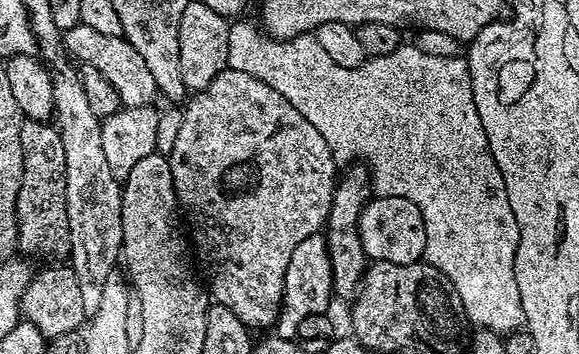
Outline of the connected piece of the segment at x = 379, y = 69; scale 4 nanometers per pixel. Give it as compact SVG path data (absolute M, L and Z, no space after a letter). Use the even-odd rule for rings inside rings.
M234 21L229 28L228 34L228 62L227 66L235 72L251 74L266 82L291 102L295 110L299 110L307 122L318 130L319 134L327 141L327 146L332 150L332 158L339 168L347 168L356 162L363 163L371 169L371 188L377 196L398 196L407 198L407 202L415 202L423 214L423 222L427 226L427 246L425 247L424 259L431 266L435 266L451 282L451 286L457 291L457 297L461 299L461 311L464 319L469 320L481 330L488 330L498 334L516 332L524 325L525 311L519 294L519 286L515 282L515 254L521 239L519 238L519 226L515 222L515 214L511 214L511 202L507 202L507 190L503 182L503 174L499 174L499 166L489 149L487 134L483 130L483 122L479 122L479 110L475 110L475 98L471 90L471 74L469 62L464 55L443 56L431 54L419 50L408 44L402 44L387 56L368 57L364 63L357 67L345 67L332 61L326 52L318 50L308 39L301 38L296 41L280 41L268 33L260 30L256 23Z

